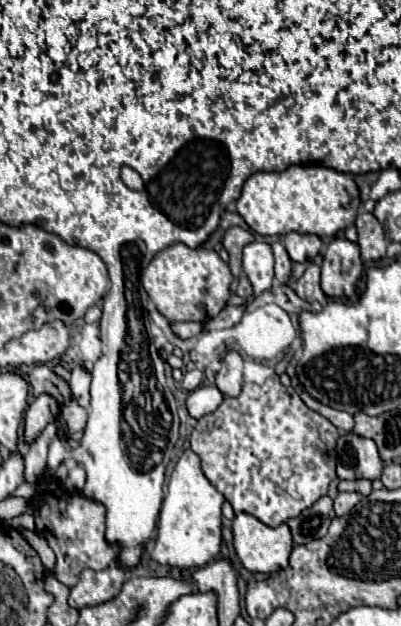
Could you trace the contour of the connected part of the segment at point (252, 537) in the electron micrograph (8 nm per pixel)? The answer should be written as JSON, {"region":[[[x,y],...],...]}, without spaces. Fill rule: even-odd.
{"region":[[[237,514],[233,520],[233,536],[235,552],[249,572],[277,572],[289,566],[289,552],[293,550],[293,542],[287,524],[271,528],[251,514]]]}

